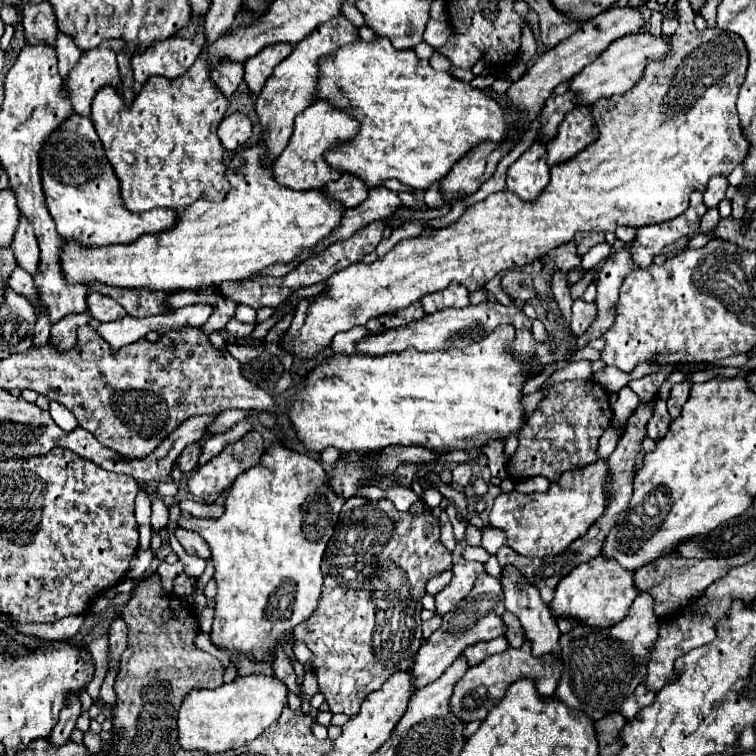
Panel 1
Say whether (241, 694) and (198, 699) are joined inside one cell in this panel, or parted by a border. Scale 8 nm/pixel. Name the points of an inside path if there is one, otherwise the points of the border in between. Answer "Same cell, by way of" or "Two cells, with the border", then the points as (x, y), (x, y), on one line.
Same cell, by way of (220, 697)

